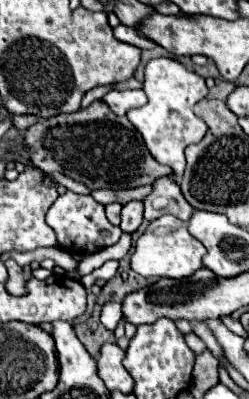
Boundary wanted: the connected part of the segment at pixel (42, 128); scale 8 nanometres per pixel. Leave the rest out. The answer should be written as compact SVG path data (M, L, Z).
M104 101L92 103L88 109L80 109L68 115L56 115L34 123L26 131L26 149L30 159L44 173L60 171L86 187L94 189L134 189L140 185L152 185L158 177L172 175L172 169L160 165L146 149L140 133L128 121L110 111Z

